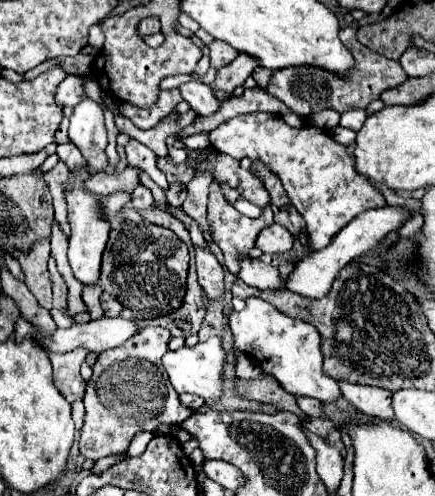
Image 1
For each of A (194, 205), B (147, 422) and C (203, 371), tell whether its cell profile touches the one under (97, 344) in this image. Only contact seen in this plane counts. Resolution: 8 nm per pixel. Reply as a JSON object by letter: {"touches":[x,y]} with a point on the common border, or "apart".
{"A":"apart","B":{"touches":[121,345]},"C":"apart"}

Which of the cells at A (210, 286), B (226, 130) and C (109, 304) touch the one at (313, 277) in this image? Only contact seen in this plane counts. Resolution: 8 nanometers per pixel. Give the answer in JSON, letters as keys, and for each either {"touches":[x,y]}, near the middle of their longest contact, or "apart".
{"A":"apart","B":{"touches":[348,223]},"C":"apart"}

